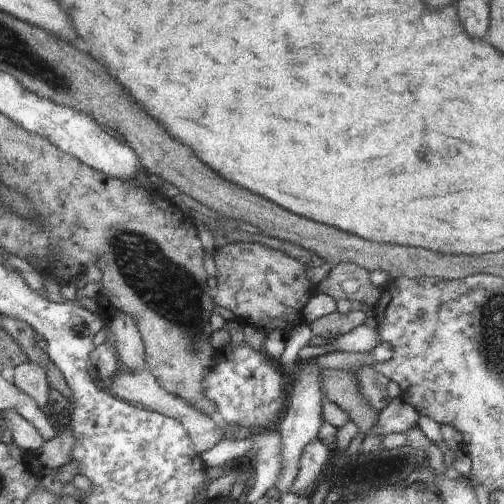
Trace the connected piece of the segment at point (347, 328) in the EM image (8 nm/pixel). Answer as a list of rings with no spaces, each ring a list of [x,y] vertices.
[[[356,301],[348,313],[336,311],[333,314],[314,320],[310,324],[308,323],[308,326],[313,331],[314,336],[336,339],[364,325],[366,322],[365,313],[363,304]]]

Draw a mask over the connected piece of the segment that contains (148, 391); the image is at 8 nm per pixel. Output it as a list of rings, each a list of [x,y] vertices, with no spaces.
[[[126,370],[125,373],[116,374],[110,381],[106,383],[97,383],[104,390],[111,389],[116,392],[117,397],[128,403],[134,403],[152,411],[163,413],[165,416],[178,420],[188,430],[188,437],[195,444],[196,452],[206,452],[214,448],[225,438],[224,425],[216,418],[210,418],[200,409],[193,407],[183,397],[170,393],[166,388],[160,385],[160,382],[148,370],[138,371]]]

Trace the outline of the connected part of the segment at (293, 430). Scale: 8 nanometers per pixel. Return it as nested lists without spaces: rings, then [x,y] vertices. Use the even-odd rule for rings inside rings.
[[[301,360],[300,366],[294,371],[296,380],[292,386],[292,394],[290,394],[290,408],[286,412],[286,416],[280,421],[278,428],[279,440],[281,443],[282,468],[280,468],[280,476],[274,484],[274,488],[280,494],[290,493],[290,488],[298,476],[300,464],[305,460],[307,447],[312,443],[319,434],[320,427],[323,423],[323,400],[326,398],[323,393],[323,379],[321,378],[321,370],[312,361]]]

